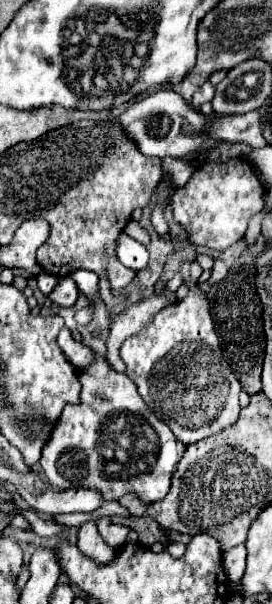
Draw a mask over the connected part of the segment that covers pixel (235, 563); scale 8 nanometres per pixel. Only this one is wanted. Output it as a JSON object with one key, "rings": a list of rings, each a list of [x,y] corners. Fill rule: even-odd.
{"rings":[[[239,544],[239,546],[225,552],[225,570],[227,570],[231,582],[239,582],[243,578],[245,558],[247,558],[245,544]]]}

